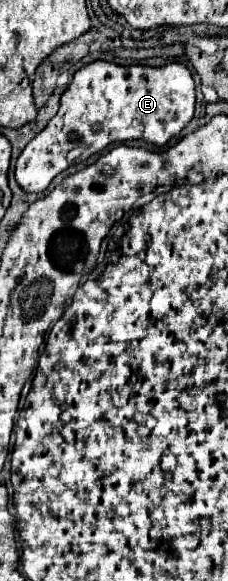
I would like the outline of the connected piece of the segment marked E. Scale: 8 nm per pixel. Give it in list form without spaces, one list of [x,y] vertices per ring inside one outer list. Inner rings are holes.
[[[94,60],[74,74],[62,94],[58,114],[18,156],[16,182],[28,194],[44,192],[50,182],[68,168],[66,154],[74,148],[84,148],[82,156],[86,158],[102,152],[112,142],[144,140],[164,146],[192,120],[194,102],[194,80],[184,64],[172,62],[162,68],[150,68]]]

